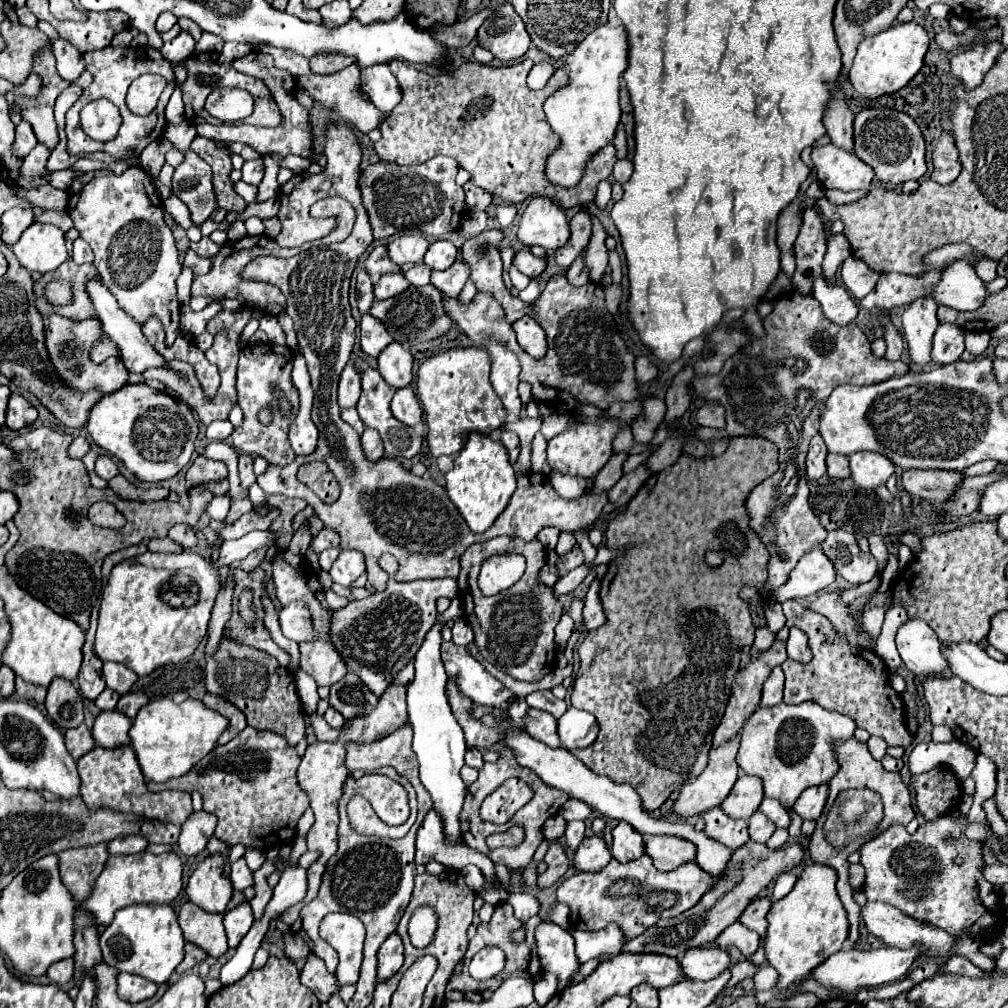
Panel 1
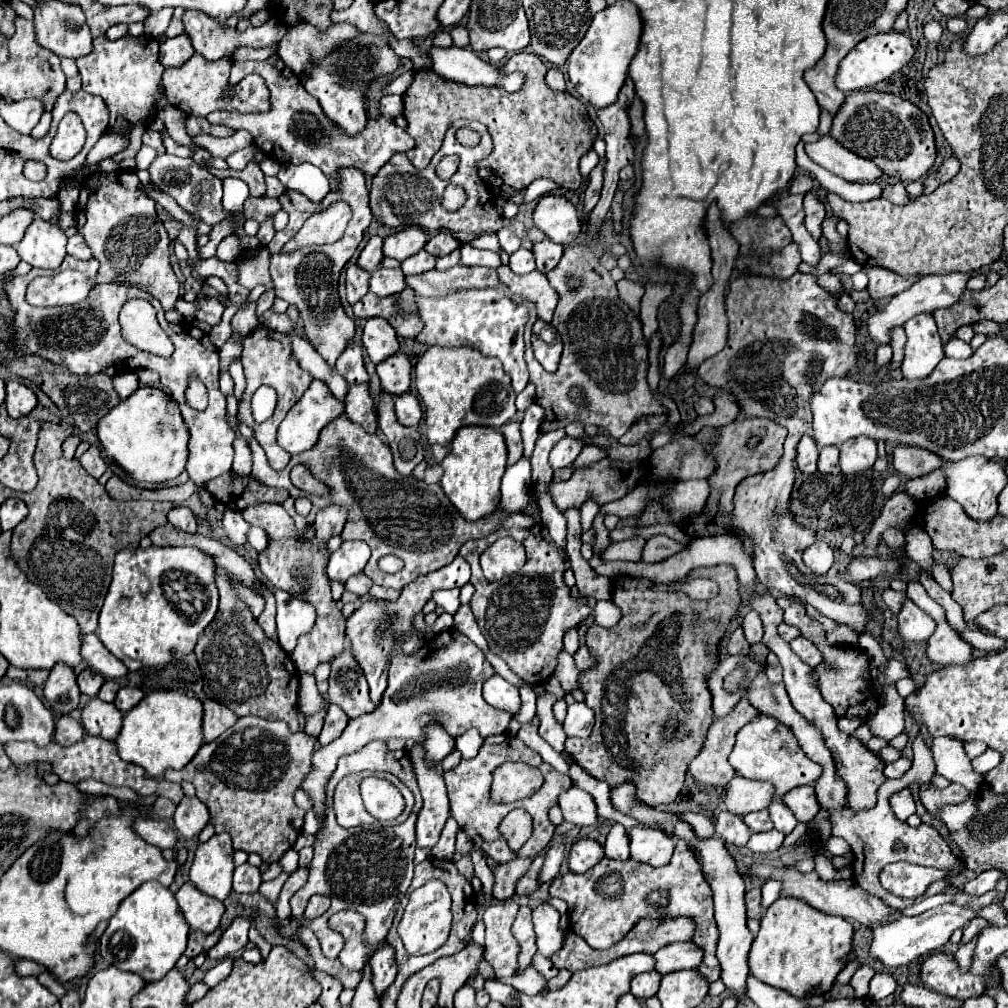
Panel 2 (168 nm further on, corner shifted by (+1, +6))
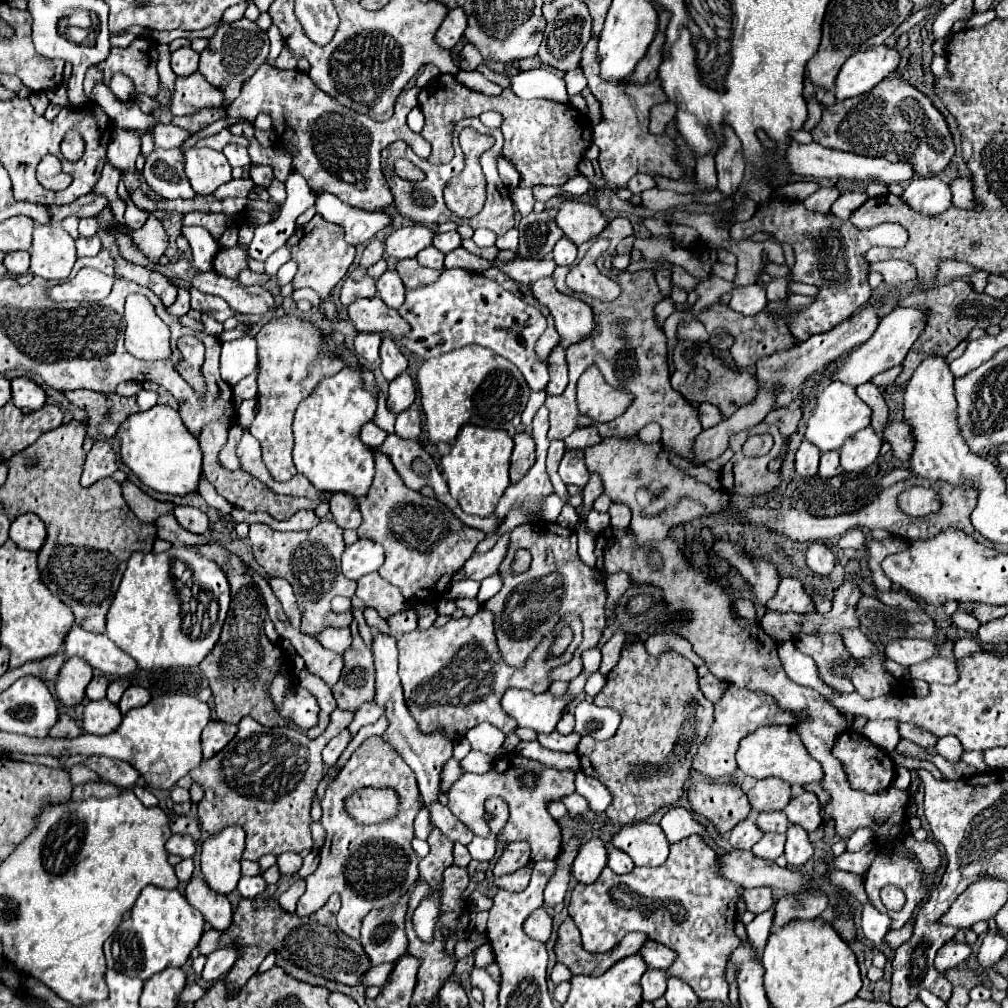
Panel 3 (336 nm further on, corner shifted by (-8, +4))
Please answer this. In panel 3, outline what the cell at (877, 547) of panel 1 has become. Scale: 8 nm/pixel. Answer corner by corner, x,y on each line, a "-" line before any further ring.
855,528
847,531
839,540
838,545
841,549
861,549
864,547
865,541
866,535
859,528

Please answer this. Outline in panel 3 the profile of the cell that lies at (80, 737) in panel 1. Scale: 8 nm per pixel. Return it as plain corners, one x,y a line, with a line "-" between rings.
59,714
57,724
49,730
49,734
53,738
75,738
79,734
83,734
83,730
77,726
77,722
69,716
69,714

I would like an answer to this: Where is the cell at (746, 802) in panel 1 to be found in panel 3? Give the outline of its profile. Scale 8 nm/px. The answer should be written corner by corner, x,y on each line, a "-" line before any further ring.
765,778
765,780
759,780
747,792
747,798
751,802
751,808
757,812
783,810
791,800
791,786
783,780

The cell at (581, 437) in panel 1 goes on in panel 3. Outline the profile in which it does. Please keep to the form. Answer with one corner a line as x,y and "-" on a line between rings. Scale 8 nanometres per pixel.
567,450
561,460
559,474
565,484
585,488
585,484
589,482
589,470
583,464
583,450

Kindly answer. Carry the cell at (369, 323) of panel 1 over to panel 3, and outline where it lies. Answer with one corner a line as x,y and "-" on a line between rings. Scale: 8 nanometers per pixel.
383,338
381,344
381,372
387,382
395,380
399,374
407,370
407,358
401,354
393,338

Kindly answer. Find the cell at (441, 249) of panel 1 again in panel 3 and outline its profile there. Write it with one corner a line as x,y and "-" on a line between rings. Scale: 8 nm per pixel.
455,230
445,232
445,234
435,234
433,246
435,246
437,250
441,250
441,252
447,254
447,252
451,252
451,250
455,250
455,248
461,246
461,236
459,236

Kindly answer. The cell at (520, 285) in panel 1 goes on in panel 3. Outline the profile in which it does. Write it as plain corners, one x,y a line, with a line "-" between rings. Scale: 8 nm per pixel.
479,228
474,230
472,239
479,247
488,247
495,244
497,236
490,230

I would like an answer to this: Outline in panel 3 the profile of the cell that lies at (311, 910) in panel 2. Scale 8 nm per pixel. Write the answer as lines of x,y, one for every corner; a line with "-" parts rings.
335,894
327,900
323,908
303,918
283,910
275,898
241,900
237,910
233,912
233,924
223,932
213,928
207,930
197,948
203,956
209,956
213,950
229,946
237,946
241,950
241,956
226,977
227,989
231,996
239,994
239,990
257,972
259,964
269,952
279,952
285,960
291,960
293,964
305,968
315,976
323,976
327,980
341,982
345,986
359,986
363,974
371,968
371,960
365,954
359,940
349,940
347,934
339,930
335,920
337,912
339,912
339,896

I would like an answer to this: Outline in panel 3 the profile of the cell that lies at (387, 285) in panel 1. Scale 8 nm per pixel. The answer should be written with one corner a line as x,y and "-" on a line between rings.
395,270
385,272
379,280
377,280
377,294
379,298
389,306
389,308
399,308
399,304
403,304
403,296
405,296
405,286
399,280
399,274

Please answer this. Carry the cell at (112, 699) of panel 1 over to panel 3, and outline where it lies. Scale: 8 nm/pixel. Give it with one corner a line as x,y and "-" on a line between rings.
117,678
117,680
113,680
113,682
109,684
109,688
107,688
107,698
109,698
113,704
117,704
117,702
121,700
123,692
125,692
125,682
123,682
121,678

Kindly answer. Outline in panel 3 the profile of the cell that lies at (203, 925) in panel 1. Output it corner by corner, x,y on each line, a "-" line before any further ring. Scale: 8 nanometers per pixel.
191,878
187,888
185,888
185,898
187,902
197,908
203,918
209,922
211,928
215,930
225,930
231,924
231,904
225,894
217,894
207,886
203,878

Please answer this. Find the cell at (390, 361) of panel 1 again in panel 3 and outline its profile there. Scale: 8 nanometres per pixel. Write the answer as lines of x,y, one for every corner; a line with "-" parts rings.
403,372
403,376
397,376
391,384
389,384
389,398
387,398
387,408
393,414
399,414
403,410
407,410
415,400
415,386
413,386
413,378
409,376
409,372

